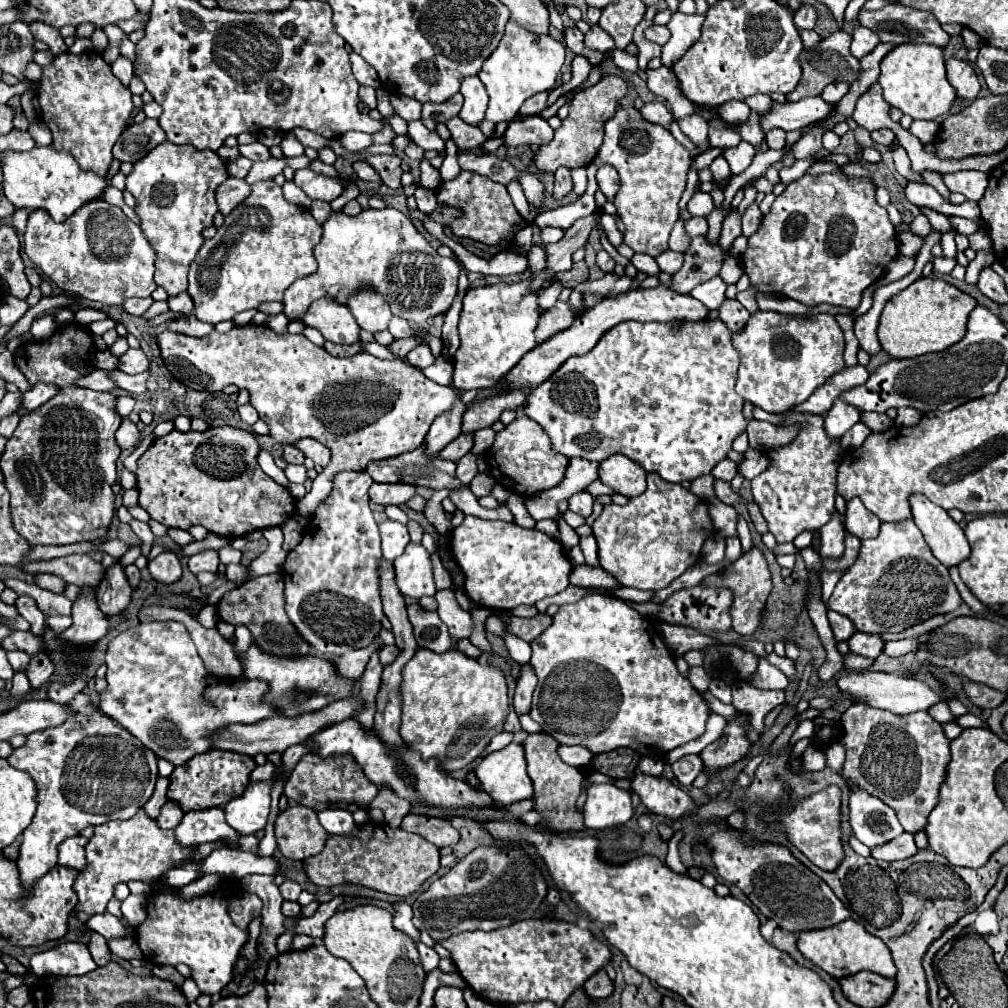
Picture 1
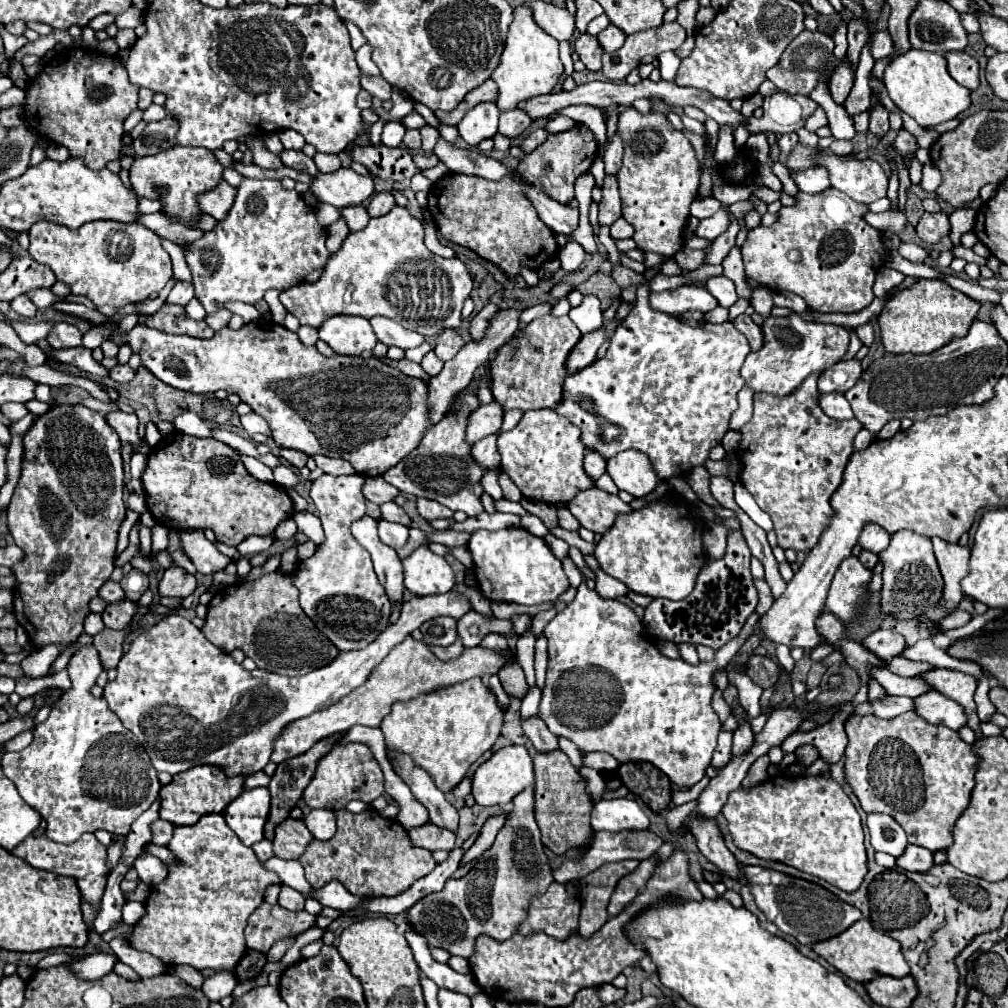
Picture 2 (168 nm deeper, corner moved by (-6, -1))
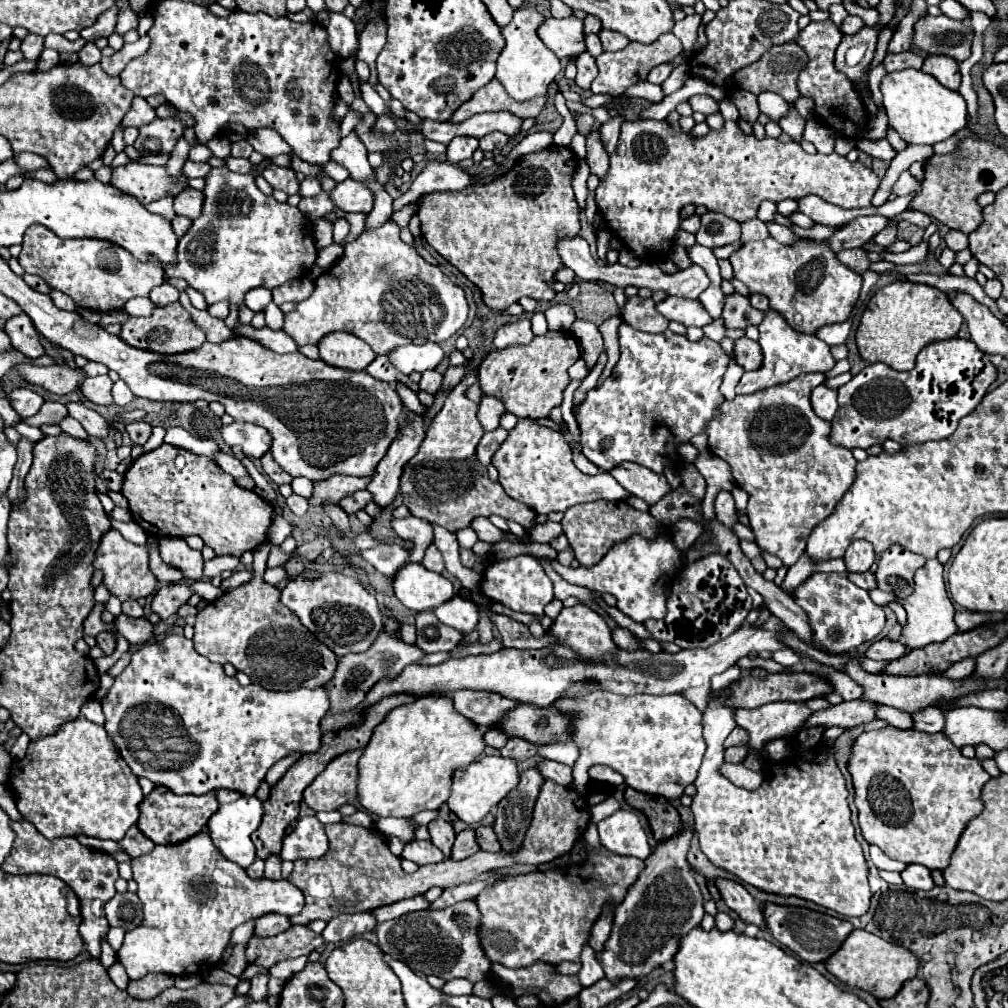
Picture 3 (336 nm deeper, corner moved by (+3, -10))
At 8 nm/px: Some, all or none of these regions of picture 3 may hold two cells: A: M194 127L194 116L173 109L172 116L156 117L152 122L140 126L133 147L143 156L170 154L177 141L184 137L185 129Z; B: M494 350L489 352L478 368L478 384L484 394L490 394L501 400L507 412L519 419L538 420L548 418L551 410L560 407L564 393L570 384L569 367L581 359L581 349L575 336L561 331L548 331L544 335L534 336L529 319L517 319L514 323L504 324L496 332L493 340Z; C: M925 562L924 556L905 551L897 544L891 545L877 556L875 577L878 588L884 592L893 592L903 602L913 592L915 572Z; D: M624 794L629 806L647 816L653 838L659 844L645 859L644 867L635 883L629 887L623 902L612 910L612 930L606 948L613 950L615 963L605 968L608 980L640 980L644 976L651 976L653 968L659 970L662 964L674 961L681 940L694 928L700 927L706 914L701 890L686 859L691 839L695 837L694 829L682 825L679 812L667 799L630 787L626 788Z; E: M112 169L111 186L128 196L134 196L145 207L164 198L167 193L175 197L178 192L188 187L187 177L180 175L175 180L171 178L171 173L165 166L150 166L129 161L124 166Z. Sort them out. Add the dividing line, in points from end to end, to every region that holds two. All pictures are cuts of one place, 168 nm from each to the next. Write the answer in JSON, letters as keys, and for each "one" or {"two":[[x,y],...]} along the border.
{"A":"one","B":{"two":[[534,336],[526,344],[515,344],[503,349],[495,349]]},"C":"one","D":{"two":[[685,826],[675,836],[658,842]]},"E":"one"}

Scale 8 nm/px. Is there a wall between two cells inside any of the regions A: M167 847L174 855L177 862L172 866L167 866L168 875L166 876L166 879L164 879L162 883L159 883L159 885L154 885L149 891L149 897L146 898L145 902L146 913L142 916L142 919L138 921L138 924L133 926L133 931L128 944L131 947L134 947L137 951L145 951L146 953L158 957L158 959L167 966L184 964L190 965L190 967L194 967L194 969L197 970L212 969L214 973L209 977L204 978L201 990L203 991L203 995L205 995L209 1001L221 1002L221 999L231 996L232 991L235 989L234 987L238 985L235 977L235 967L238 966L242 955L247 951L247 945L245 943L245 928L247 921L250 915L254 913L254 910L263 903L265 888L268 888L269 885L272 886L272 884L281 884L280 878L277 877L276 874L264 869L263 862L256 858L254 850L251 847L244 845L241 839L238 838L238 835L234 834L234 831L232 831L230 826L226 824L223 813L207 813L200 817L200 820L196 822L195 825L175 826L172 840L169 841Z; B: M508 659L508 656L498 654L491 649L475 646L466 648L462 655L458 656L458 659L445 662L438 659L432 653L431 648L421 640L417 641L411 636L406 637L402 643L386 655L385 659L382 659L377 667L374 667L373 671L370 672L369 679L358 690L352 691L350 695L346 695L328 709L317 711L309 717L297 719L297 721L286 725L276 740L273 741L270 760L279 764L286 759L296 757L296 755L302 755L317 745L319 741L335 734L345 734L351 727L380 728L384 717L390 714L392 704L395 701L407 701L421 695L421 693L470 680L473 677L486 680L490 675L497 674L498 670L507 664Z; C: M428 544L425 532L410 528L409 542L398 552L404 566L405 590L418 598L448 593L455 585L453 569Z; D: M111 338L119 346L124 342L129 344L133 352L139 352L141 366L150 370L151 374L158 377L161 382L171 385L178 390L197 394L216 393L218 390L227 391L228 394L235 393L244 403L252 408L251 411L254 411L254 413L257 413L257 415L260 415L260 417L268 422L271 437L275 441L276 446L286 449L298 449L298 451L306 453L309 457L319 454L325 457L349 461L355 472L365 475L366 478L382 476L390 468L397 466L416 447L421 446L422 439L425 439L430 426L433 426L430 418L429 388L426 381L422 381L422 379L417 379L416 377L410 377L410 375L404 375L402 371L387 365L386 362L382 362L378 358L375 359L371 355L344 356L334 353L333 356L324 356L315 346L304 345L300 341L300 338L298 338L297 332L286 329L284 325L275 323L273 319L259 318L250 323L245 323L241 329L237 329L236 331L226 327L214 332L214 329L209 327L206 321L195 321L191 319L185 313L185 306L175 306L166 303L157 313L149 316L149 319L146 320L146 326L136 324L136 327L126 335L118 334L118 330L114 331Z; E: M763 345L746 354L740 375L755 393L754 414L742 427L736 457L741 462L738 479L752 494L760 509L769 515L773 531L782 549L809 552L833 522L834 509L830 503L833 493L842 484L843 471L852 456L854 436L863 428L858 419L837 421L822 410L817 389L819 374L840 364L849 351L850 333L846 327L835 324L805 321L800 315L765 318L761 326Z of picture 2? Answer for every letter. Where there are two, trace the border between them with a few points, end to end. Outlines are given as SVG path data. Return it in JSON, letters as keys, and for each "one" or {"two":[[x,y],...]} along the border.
{"A":"one","B":"one","C":{"two":[[427,544],[420,544],[401,559]]},"D":{"two":[[146,326],[170,334],[201,338],[209,338],[215,332]]},"E":{"two":[[818,374],[811,374],[798,388],[786,397],[778,397],[766,393],[755,394]]}}

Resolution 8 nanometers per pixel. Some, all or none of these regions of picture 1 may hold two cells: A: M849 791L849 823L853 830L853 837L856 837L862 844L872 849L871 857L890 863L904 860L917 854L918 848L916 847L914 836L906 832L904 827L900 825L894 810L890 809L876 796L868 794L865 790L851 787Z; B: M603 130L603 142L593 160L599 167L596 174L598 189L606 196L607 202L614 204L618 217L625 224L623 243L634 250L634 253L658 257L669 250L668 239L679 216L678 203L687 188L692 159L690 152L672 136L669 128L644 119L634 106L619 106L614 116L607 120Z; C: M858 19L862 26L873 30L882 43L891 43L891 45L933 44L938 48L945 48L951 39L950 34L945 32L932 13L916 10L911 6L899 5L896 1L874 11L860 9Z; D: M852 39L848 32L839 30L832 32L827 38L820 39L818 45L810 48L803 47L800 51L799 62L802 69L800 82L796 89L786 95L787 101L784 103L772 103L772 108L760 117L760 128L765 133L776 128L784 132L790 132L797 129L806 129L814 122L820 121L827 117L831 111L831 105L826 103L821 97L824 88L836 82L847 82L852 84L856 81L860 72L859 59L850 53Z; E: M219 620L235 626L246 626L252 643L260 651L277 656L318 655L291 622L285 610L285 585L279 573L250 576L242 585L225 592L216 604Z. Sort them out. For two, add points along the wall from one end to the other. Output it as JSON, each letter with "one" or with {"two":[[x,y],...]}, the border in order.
{"A":{"two":[[904,832],[888,841],[872,849]]},"B":{"two":[[598,166],[607,163],[617,171],[618,188],[613,196],[613,201]]},"C":"one","D":{"two":[[820,96],[809,96],[795,101],[787,101]]},"E":"one"}

